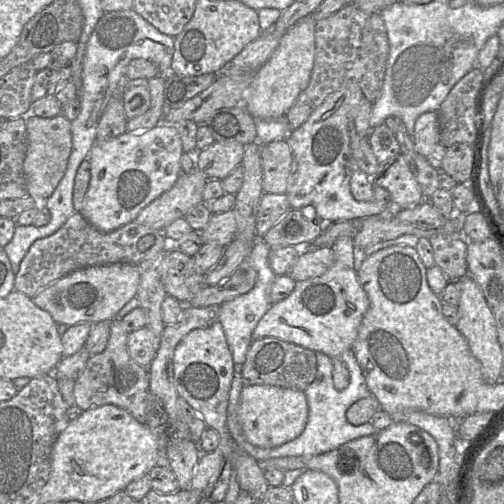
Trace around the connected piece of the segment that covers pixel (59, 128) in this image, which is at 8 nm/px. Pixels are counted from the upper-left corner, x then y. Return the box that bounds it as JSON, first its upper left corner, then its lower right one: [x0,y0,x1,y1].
[23,113,72,202]

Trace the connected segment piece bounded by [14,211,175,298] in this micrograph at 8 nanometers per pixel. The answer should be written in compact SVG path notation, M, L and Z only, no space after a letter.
M75 211L55 233L37 239L30 246L15 274L14 290L33 298L62 277L90 266L131 263L138 265L161 251L175 248L162 231L139 224L127 223L111 232L102 232Z

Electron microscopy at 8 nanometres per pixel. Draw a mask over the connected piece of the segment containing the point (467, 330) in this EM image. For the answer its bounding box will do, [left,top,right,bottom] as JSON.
[455,274,503,384]

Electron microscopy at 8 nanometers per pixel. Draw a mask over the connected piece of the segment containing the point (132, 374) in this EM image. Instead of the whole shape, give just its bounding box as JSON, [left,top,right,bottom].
[75,319,149,425]

